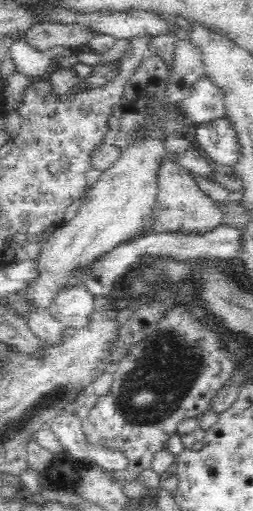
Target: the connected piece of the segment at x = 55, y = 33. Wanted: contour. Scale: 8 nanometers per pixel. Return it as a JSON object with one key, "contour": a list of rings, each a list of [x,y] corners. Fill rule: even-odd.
{"contour":[[[46,22],[33,23],[20,33],[20,39],[24,40],[32,49],[44,52],[48,47],[62,45],[70,51],[71,49],[86,44],[88,37],[91,37],[88,30],[76,28],[76,26],[63,26]]]}

